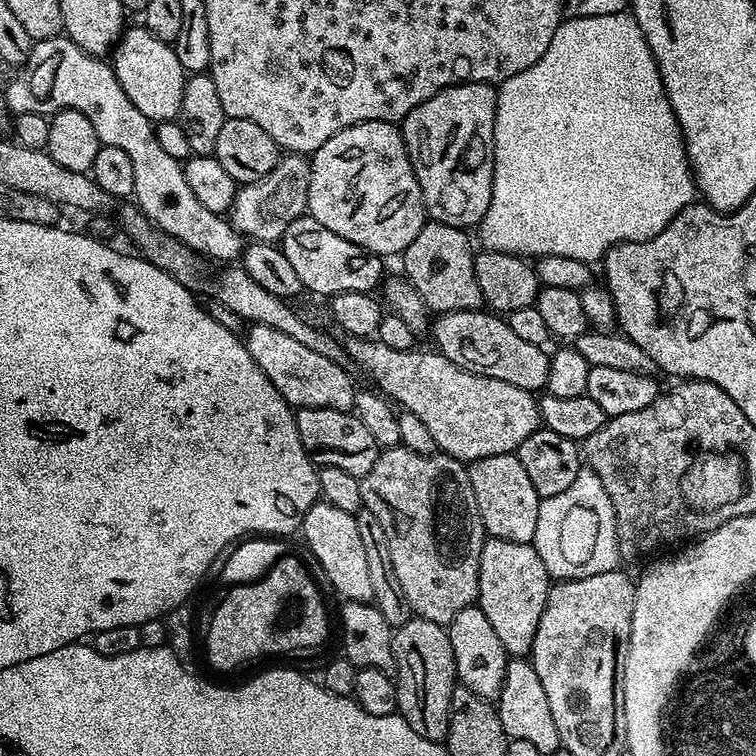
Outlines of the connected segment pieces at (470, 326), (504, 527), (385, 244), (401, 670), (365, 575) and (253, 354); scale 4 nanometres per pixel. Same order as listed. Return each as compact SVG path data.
M458 310L441 312L431 321L430 336L436 339L435 351L444 355L455 366L486 378L502 379L533 394L547 385L551 355L534 342L522 342L519 334L510 330L503 315L488 310Z
M513 453L494 455L471 461L467 469L485 533L510 542L532 543L541 498L531 485L520 460Z
M371 120L338 130L334 138L326 138L322 146L310 156L310 186L308 187L307 215L313 216L326 230L334 230L338 238L354 242L376 253L381 258L403 254L418 238L418 230L426 222L422 190L412 169L408 151L404 145L404 133L391 120Z
M413 618L392 634L393 654L396 659L396 703L399 715L422 738L440 742L448 735L448 721L453 712L452 691L458 687L454 650L445 625Z
M317 502L315 506L307 512L302 521L302 533L304 540L308 543L308 548L312 551L314 559L320 563L320 568L324 571L324 576L328 579L328 584L341 596L341 601L358 603L372 603L374 585L370 582L370 565L366 562L366 546L362 546L362 533L358 530L358 522L355 515L346 510L338 510L338 506L330 506L323 502Z
M253 324L247 330L246 343L250 358L258 362L262 374L274 382L278 394L282 394L282 398L293 409L329 408L346 412L355 405L358 385L343 368L343 363L310 350L310 346L302 346L302 342L290 338L290 334L282 334L282 330L274 330L274 326Z

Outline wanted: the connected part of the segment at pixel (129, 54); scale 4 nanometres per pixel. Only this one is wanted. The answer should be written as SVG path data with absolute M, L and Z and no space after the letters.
M143 26L129 27L114 49L116 77L126 90L126 98L153 122L175 121L180 115L186 79L184 67L178 62L175 47L160 41Z

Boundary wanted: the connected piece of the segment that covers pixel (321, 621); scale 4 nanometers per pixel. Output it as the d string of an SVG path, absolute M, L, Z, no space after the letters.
M285 554L270 566L264 576L248 584L234 584L227 589L228 593L220 600L220 605L212 612L212 621L208 624L208 637L204 640L204 648L208 651L208 664L212 668L217 668L220 672L228 672L231 668L236 668L239 664L244 664L247 660L256 660L259 656L280 656L283 652L300 652L303 648L316 648L328 636L328 616L324 613L324 600L320 597L320 588L312 581L312 576L308 573L308 568L292 554Z

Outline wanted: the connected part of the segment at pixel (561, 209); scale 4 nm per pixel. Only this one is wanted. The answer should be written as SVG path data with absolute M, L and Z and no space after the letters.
M628 10L618 14L602 14L594 18L574 16L565 19L558 26L558 30L554 30L554 38L550 38L546 54L542 54L542 58L538 58L538 62L534 62L530 70L522 70L522 74L514 74L514 78L506 78L498 85L492 153L494 186L490 198L490 210L486 210L478 225L480 240L484 243L481 245L490 252L508 252L511 256L525 258L561 256L596 262L615 244L654 238L698 196L696 181L692 178L692 168L688 164L688 152L684 149L684 135L668 101L656 59L638 26L636 17Z

